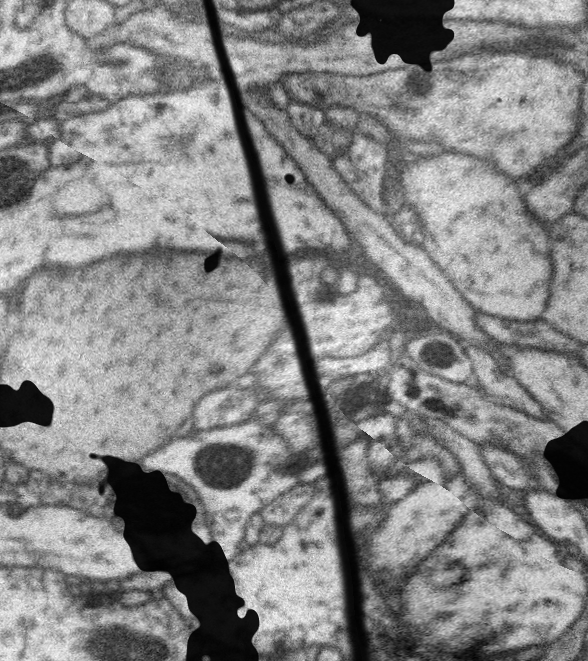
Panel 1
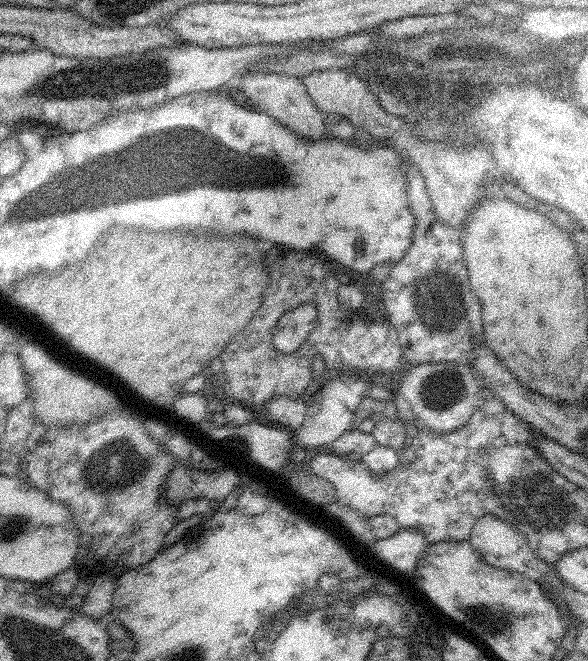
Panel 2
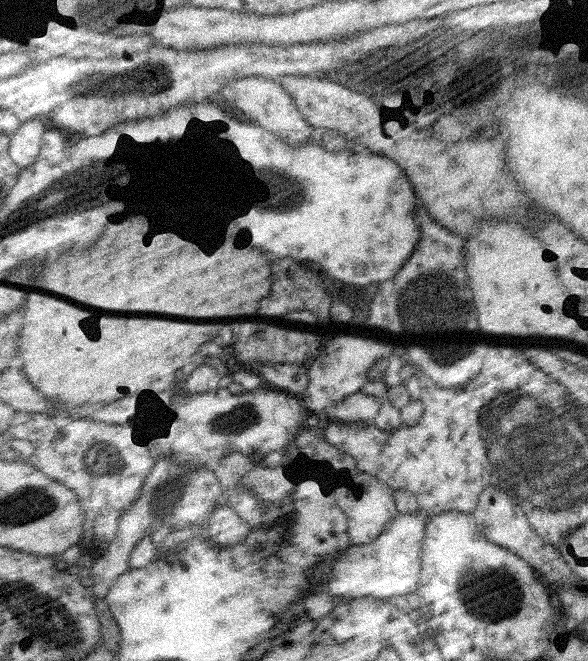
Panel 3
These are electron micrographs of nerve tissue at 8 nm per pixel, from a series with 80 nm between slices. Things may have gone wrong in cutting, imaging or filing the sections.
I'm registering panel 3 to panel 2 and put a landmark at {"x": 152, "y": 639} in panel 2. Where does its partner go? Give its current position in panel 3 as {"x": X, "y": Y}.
{"x": 144, "y": 643}

